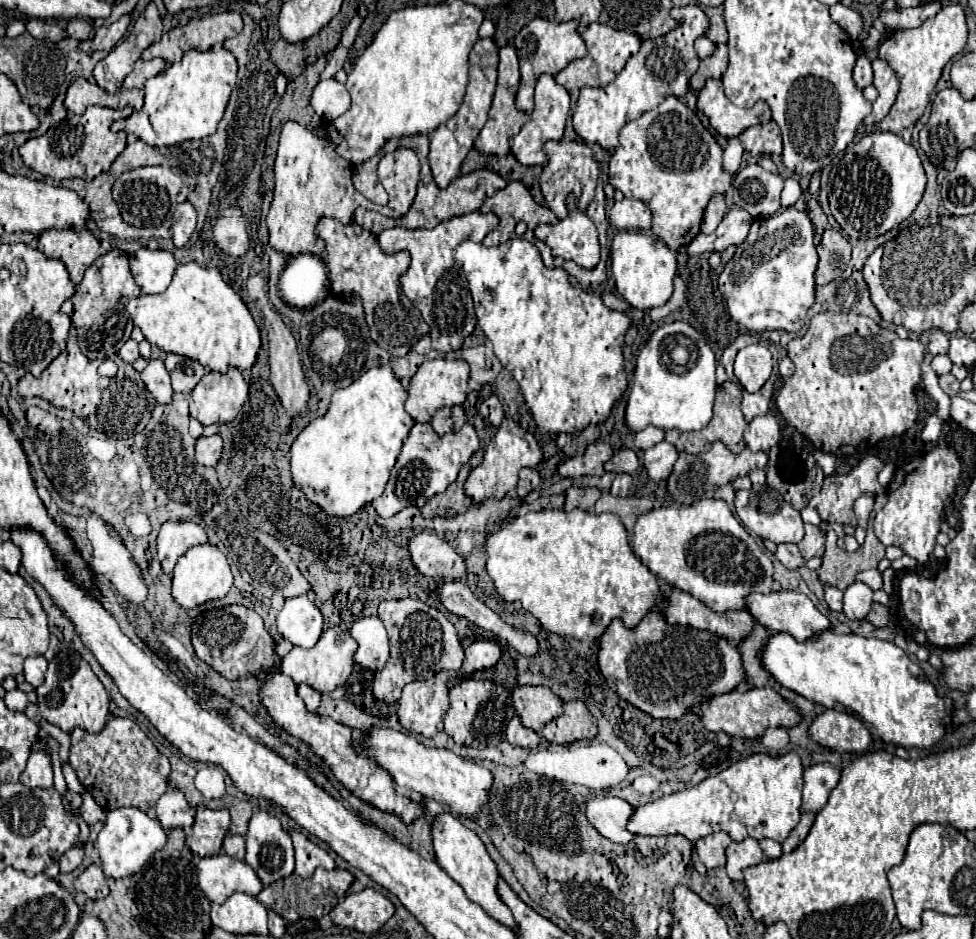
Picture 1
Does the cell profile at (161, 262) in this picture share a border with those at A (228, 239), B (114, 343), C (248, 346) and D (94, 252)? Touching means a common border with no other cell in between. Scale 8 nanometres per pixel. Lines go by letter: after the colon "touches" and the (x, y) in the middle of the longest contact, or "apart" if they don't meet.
A: apart
B: touches (133, 275)
C: touches (167, 285)
D: apart

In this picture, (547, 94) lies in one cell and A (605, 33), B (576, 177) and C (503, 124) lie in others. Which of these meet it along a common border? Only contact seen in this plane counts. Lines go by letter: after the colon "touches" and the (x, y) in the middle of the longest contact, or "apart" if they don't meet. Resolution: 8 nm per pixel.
A: touches (560, 84)
B: touches (545, 152)
C: touches (516, 133)

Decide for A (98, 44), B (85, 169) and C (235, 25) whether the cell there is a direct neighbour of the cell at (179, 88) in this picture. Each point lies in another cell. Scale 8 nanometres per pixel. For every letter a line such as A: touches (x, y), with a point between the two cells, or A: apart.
A: apart
B: touches (116, 131)
C: touches (195, 50)

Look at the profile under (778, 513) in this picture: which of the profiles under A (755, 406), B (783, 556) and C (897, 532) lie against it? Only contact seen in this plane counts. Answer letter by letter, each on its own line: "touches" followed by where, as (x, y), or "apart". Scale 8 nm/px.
A: apart
B: touches (786, 543)
C: apart

